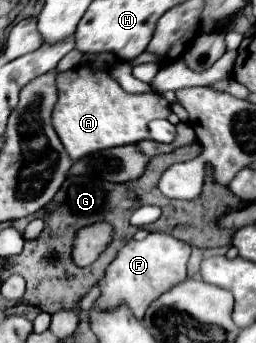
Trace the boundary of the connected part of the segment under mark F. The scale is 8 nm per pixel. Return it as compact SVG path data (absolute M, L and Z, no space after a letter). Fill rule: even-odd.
M151 232L145 240L129 240L115 256L115 260L107 266L107 272L101 280L101 294L95 300L95 308L99 310L111 310L121 304L125 304L139 322L143 322L143 316L153 300L157 300L163 292L171 290L171 286L181 284L187 280L187 260L191 256L191 246L185 242L169 236Z

